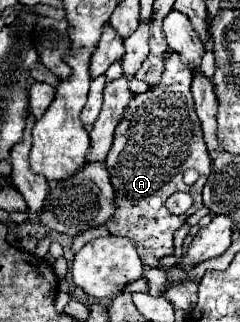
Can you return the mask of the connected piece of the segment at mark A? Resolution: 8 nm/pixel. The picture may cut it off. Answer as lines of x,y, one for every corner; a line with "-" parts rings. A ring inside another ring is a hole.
173,52
165,62
161,82
149,86
145,94
133,96
123,120
115,128
115,140
105,160
117,196
117,212
109,220
107,230
115,236
129,238
147,266
157,266
161,256
173,254
173,234
185,224
189,214
203,206
201,188
211,172
211,158
195,114
191,80
193,68
-
191,168
199,172
199,180
187,186
183,174
-
179,190
193,196
193,206
185,214
175,216
167,210
165,200

